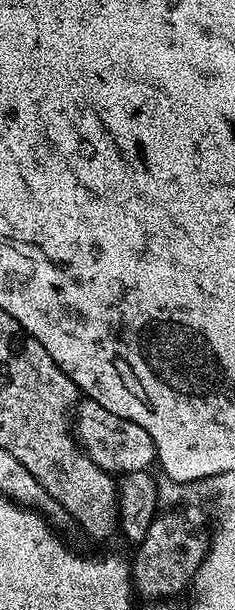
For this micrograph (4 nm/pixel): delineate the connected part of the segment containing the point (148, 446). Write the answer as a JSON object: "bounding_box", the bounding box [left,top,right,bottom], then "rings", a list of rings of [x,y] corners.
{"bounding_box":[73,398,156,474],"rings":[[[83,398],[73,409],[73,435],[84,452],[101,470],[112,474],[125,472],[145,472],[156,463],[153,438],[137,426],[137,422],[117,418],[117,414],[109,414],[105,406],[97,406],[97,402]]]}

